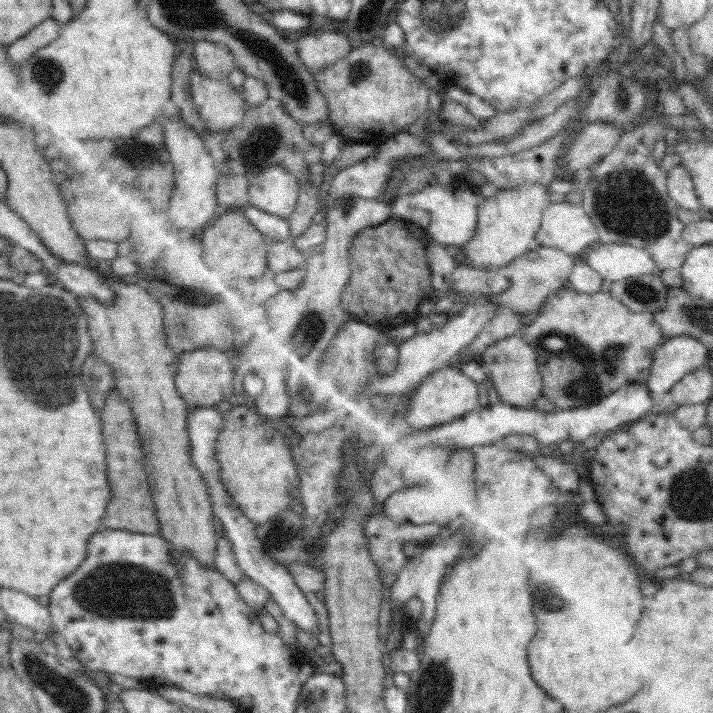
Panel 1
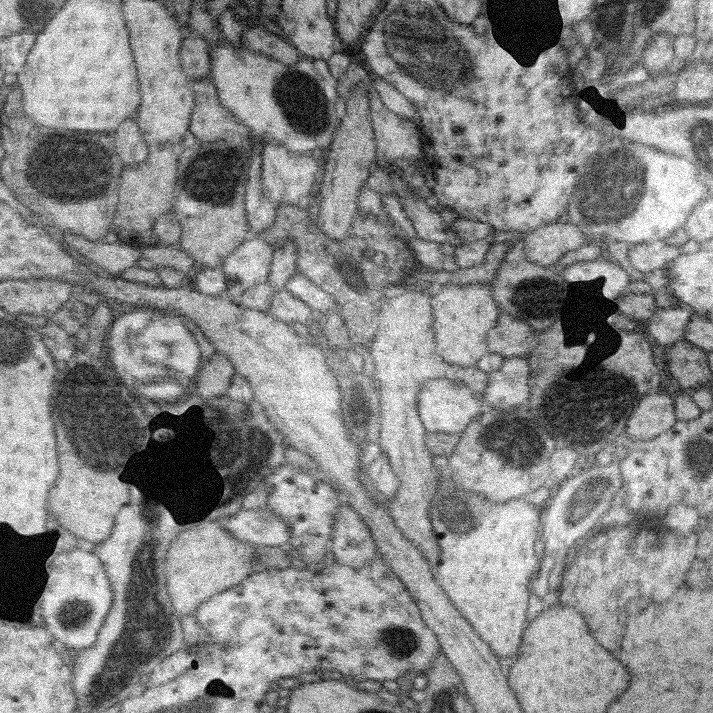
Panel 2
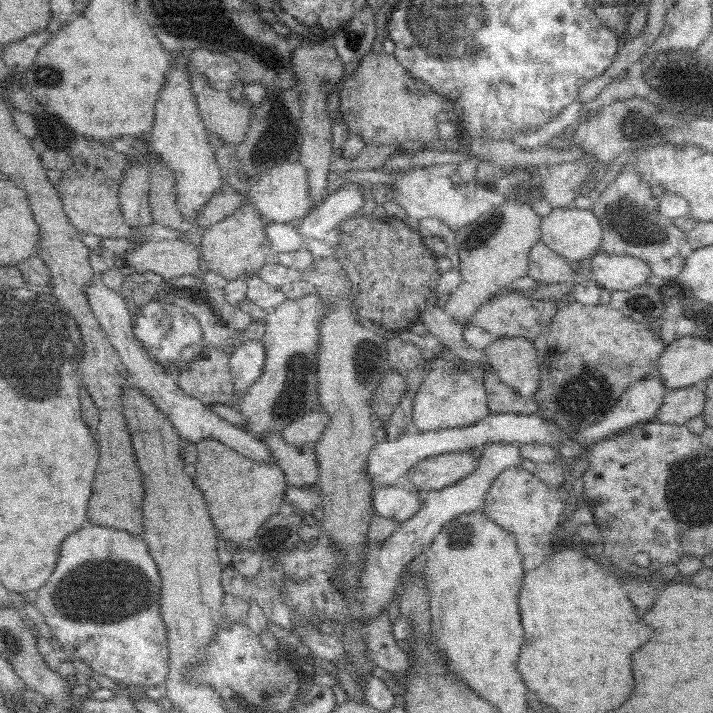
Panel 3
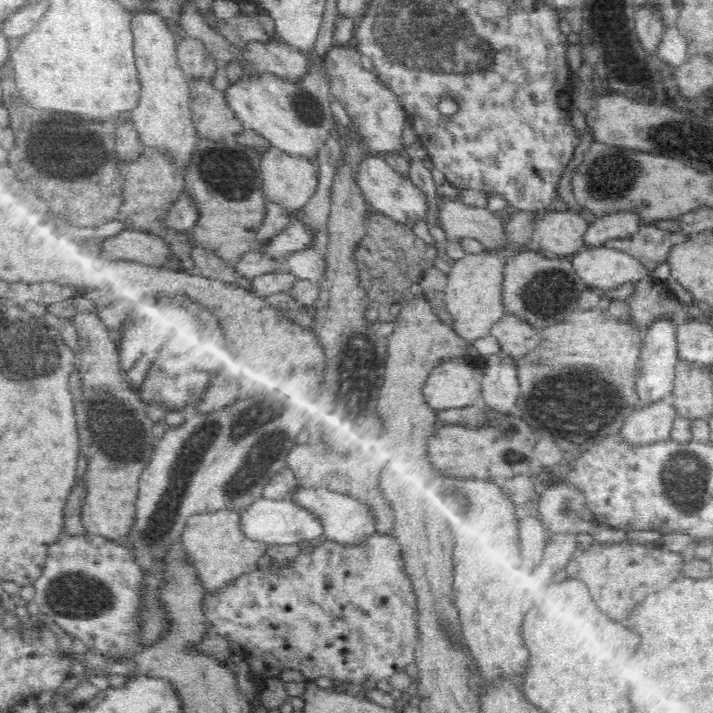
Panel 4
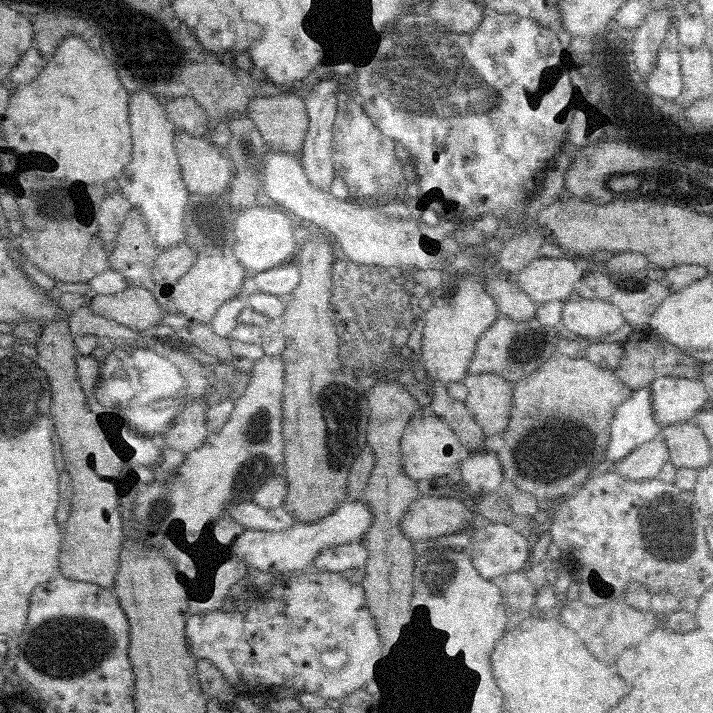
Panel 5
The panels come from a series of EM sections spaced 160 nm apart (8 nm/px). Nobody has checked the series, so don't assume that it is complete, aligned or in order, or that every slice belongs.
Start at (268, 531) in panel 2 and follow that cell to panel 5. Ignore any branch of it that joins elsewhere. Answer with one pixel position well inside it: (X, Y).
(289, 551)

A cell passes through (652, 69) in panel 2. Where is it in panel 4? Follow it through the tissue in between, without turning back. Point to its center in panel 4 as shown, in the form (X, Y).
(650, 29)

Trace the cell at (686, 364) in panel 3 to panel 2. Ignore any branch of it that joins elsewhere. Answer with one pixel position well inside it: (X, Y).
(710, 336)

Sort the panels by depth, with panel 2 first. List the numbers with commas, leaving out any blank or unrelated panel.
2, 4, 5, 3, 1

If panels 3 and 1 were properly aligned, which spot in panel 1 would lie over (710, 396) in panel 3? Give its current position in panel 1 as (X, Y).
(705, 391)

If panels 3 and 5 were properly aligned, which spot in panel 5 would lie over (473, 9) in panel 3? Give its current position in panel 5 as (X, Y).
(448, 56)

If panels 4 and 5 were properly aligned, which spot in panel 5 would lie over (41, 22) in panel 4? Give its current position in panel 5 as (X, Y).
(30, 83)

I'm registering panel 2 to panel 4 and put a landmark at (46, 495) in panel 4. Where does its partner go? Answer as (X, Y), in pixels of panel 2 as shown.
(37, 490)

